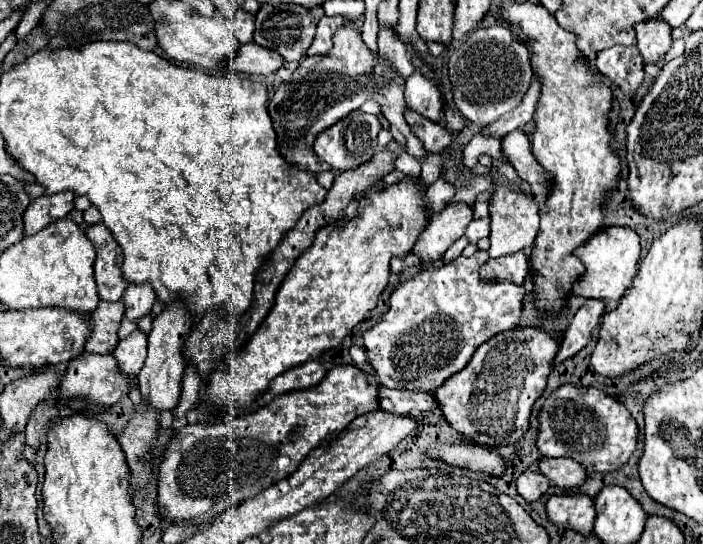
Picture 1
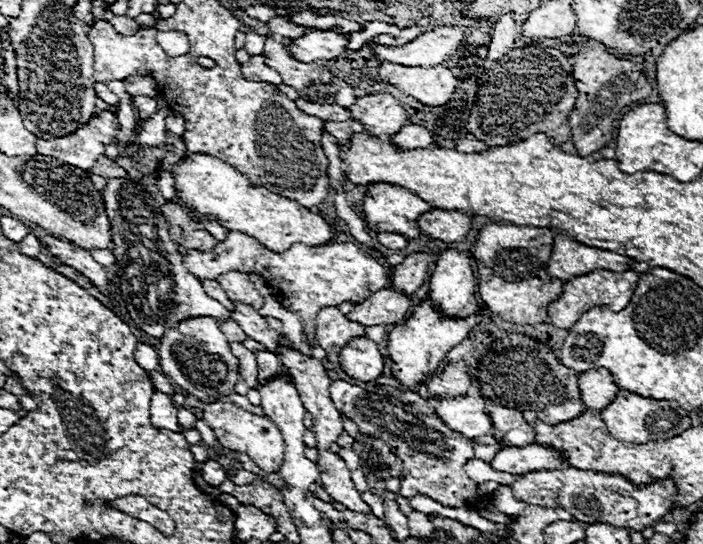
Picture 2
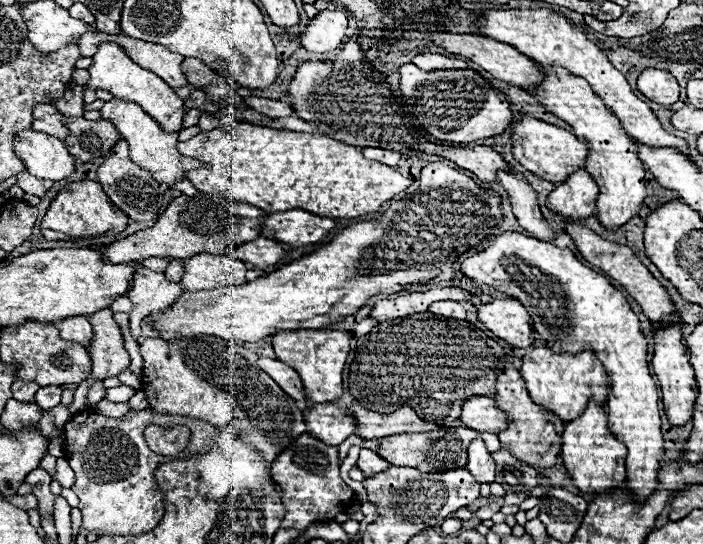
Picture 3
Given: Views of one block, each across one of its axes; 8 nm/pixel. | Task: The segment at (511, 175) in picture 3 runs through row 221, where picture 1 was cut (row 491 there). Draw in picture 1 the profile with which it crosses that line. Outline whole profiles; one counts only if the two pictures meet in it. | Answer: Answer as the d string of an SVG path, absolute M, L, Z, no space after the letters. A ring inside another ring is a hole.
M526 470L518 476L516 480L516 488L518 488L518 494L528 502L536 502L546 490L548 490L548 478L544 478L540 472L536 470Z

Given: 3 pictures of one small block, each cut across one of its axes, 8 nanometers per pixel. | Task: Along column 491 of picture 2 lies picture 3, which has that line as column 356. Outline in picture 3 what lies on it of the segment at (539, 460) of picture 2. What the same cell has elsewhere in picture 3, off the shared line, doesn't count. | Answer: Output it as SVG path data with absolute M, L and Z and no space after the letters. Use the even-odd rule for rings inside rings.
M362 448L360 450L360 458L356 462L356 466L366 474L366 476L372 476L372 474L378 474L378 472L384 472L390 468L390 464L380 458L376 452L368 450L368 448Z

